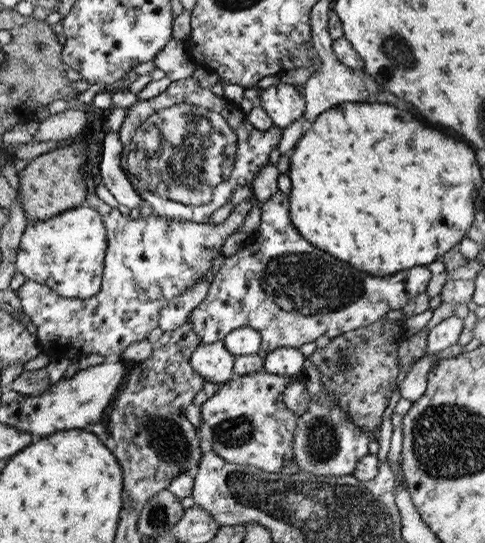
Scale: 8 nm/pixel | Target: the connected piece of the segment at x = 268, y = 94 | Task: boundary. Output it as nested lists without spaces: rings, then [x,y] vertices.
[[[279,82],[260,90],[259,101],[273,125],[282,129],[305,113],[305,100],[292,84]]]

